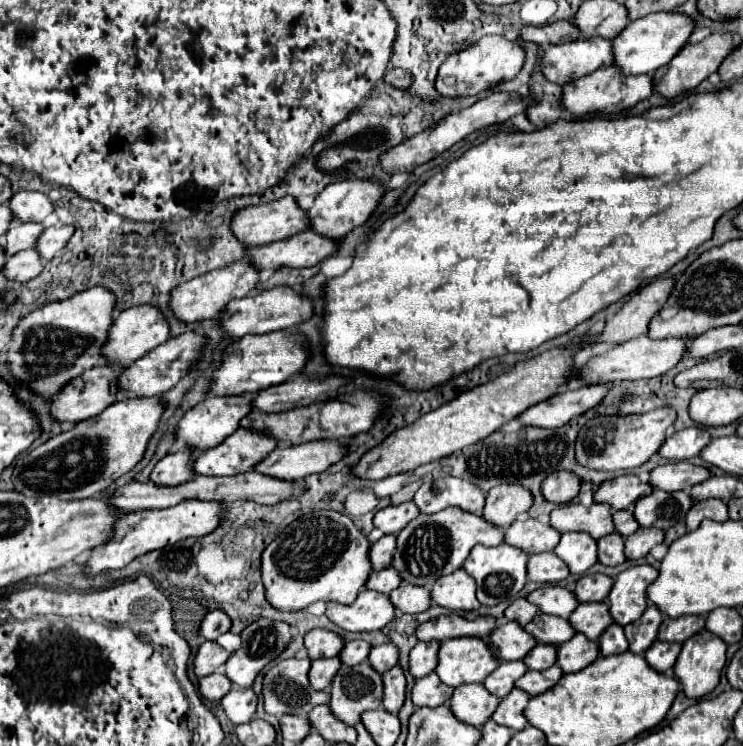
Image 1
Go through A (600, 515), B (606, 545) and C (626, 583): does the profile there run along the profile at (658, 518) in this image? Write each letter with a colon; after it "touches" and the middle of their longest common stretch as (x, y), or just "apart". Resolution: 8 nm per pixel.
A: apart
B: apart
C: apart

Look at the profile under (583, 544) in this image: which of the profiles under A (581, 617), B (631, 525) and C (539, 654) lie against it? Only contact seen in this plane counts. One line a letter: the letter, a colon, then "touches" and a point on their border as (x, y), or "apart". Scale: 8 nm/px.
A: apart
B: apart
C: apart

